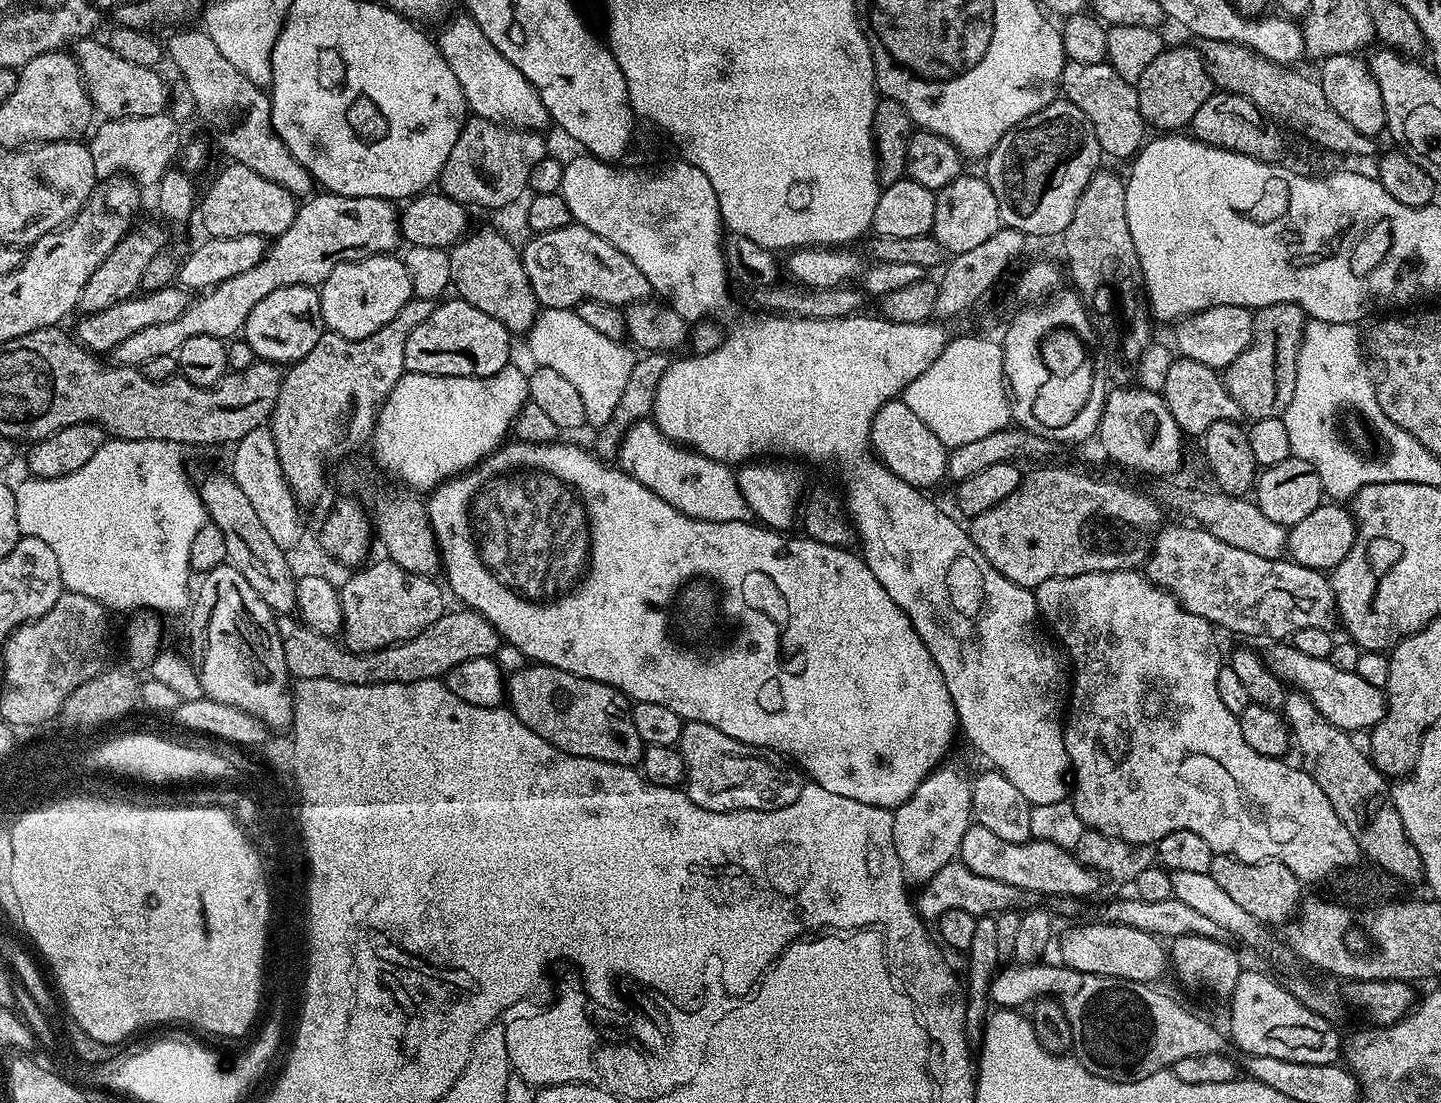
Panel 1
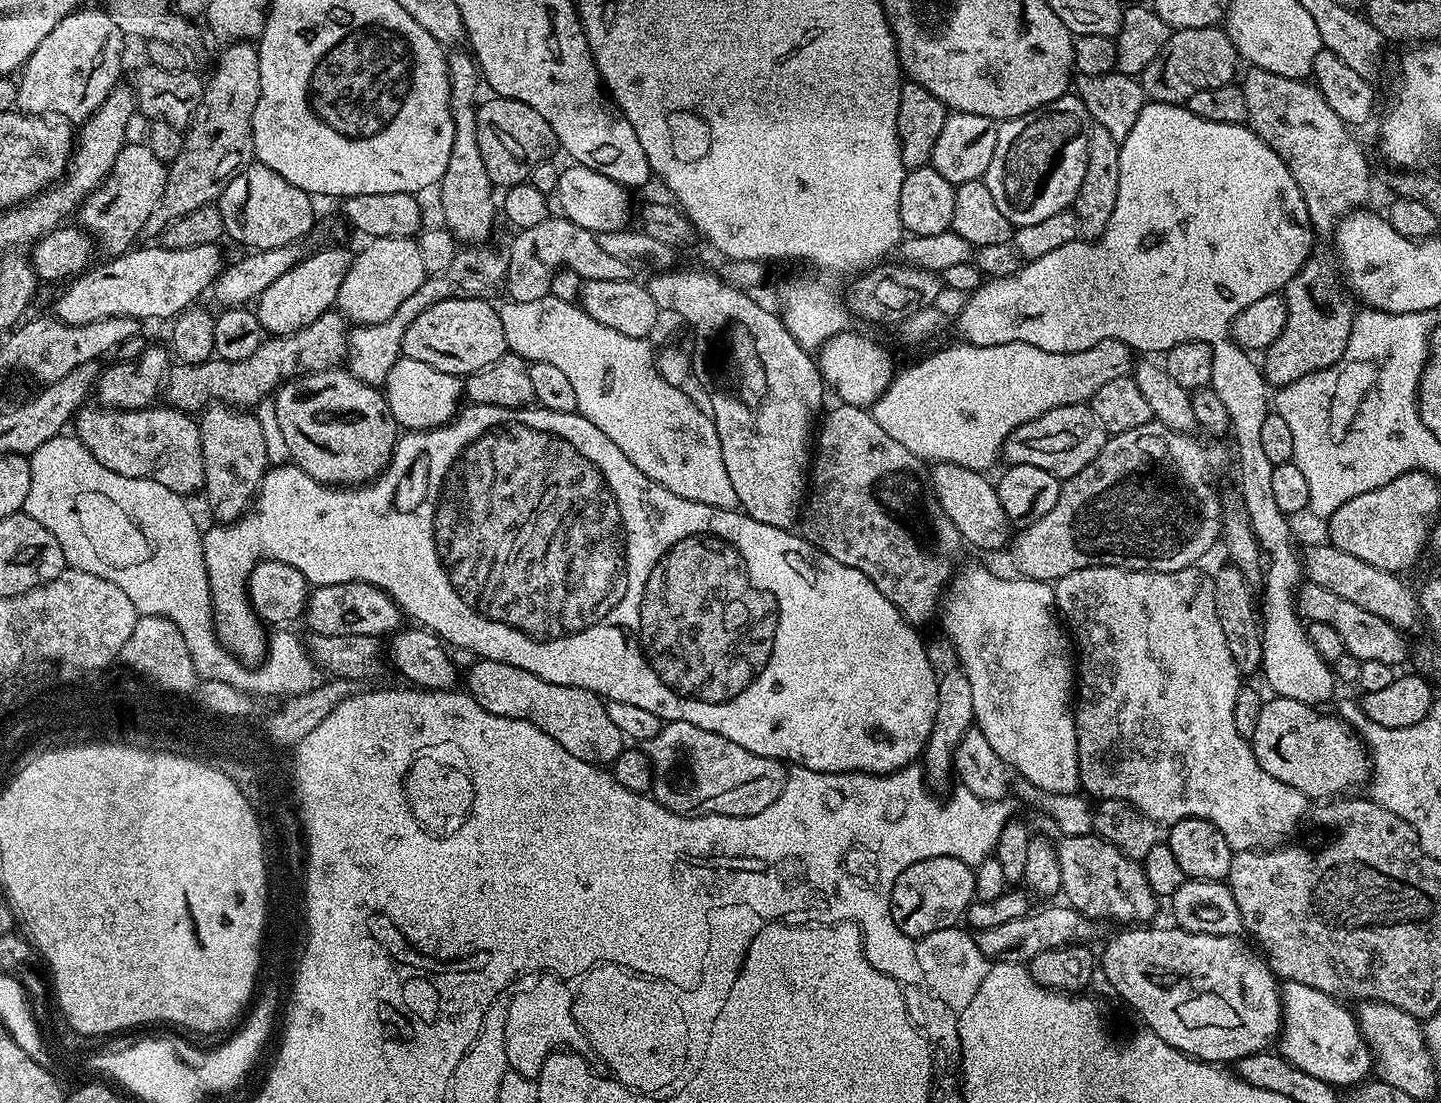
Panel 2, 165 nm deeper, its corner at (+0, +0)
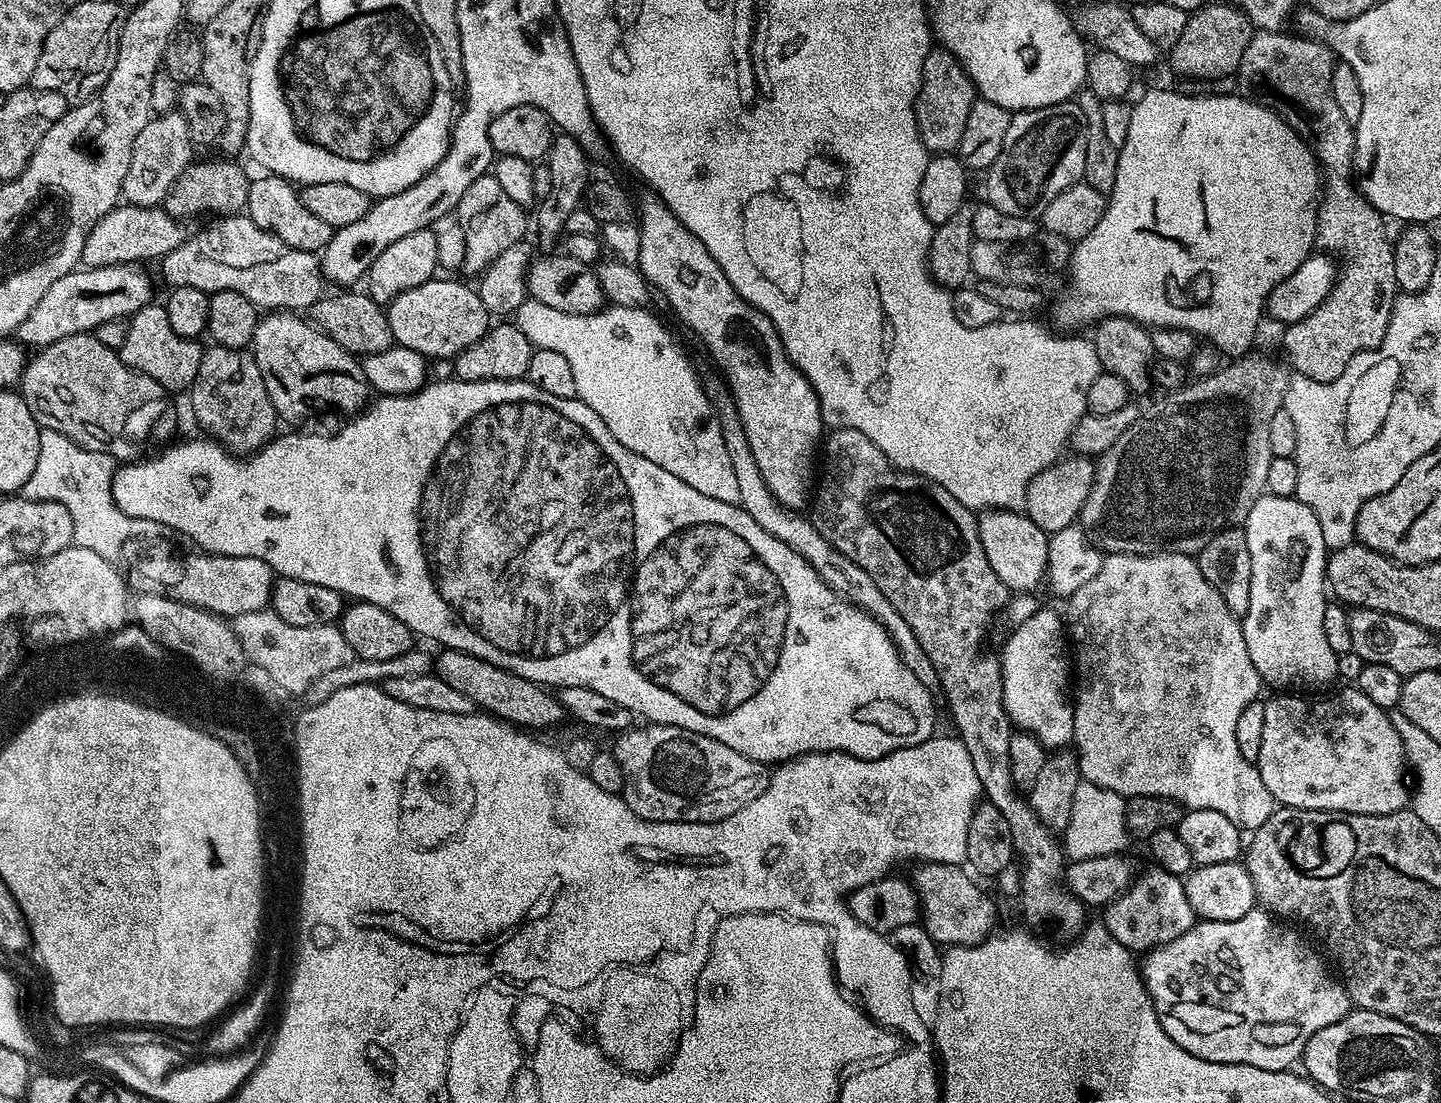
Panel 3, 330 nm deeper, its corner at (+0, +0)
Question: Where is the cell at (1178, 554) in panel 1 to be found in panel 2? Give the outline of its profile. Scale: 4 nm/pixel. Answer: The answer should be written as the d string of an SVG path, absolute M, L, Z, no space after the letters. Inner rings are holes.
M1301 583L1296 593L1296 611L1308 622L1330 622L1342 634L1345 652L1354 654L1354 658L1400 666L1408 656L1408 644L1401 629L1390 626L1378 614L1370 614L1370 610L1362 610L1362 606L1354 606L1354 602L1346 602L1346 598L1338 598L1338 594L1330 594L1330 590L1322 590L1322 586Z

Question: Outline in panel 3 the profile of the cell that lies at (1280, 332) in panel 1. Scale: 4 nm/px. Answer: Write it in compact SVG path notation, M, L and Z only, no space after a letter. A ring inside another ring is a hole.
M1253 31L1250 38L1250 46L1246 46L1246 50L1242 54L1242 62L1238 66L1238 70L1234 73L1239 87L1243 89L1249 97L1254 101L1259 101L1265 107L1270 108L1273 112L1289 124L1298 135L1302 137L1311 152L1314 153L1316 159L1322 169L1322 195L1318 200L1316 209L1316 242L1315 247L1324 254L1335 254L1337 257L1344 256L1345 264L1339 269L1336 285L1330 290L1330 294L1319 304L1310 314L1306 314L1306 318L1302 318L1298 322L1287 325L1283 329L1284 332L1284 352L1288 355L1288 360L1292 363L1291 371L1293 373L1310 378L1314 382L1330 382L1334 378L1338 378L1338 374L1342 374L1342 370L1346 370L1346 366L1350 366L1350 358L1357 356L1359 352L1366 352L1369 348L1377 348L1382 342L1382 338L1386 334L1386 330L1390 326L1390 314L1392 308L1396 305L1398 289L1396 287L1396 279L1394 278L1394 254L1392 253L1393 241L1388 240L1388 228L1385 217L1381 216L1380 211L1366 199L1354 183L1354 161L1356 159L1356 129L1350 122L1346 122L1346 117L1342 115L1342 110L1338 107L1338 102L1334 102L1334 90L1330 86L1330 78L1334 67L1334 53L1323 39L1307 40L1304 36L1287 36L1287 31L1278 32L1262 32Z

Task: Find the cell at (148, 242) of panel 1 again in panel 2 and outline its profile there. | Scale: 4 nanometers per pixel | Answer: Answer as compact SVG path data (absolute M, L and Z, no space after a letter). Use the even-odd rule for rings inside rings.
M237 40L223 45L220 57L216 60L216 73L204 84L204 96L200 100L198 110L194 114L192 123L184 132L182 150L178 158L167 165L165 189L157 208L146 219L143 235L152 238L159 237L168 225L173 224L178 218L190 214L199 208L207 208L215 205L220 199L222 190L240 172L241 168L247 168L253 163L252 151L252 119L254 118L254 106L258 106L260 97L260 53L255 43L247 40Z

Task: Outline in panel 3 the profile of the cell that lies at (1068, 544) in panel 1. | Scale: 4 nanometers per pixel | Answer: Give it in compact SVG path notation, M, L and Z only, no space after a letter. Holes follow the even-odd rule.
M1249 354L1239 357L1235 362L1228 362L1228 365L1217 367L1216 371L1210 376L1197 379L1187 386L1169 391L1149 412L1145 411L1110 450L1106 450L1103 456L1099 457L1096 464L1096 477L1094 486L1090 486L1090 494L1082 506L1078 517L1079 527L1083 528L1088 539L1100 549L1104 554L1134 554L1135 556L1153 556L1159 552L1177 552L1183 556L1192 556L1199 554L1226 525L1240 526L1243 525L1245 518L1250 514L1250 506L1259 496L1265 495L1266 492L1266 473L1270 467L1273 455L1270 450L1270 421L1273 420L1274 414L1284 407L1284 392L1288 389L1290 379L1289 373L1282 369L1276 368L1271 372L1267 368L1268 360L1264 356Z

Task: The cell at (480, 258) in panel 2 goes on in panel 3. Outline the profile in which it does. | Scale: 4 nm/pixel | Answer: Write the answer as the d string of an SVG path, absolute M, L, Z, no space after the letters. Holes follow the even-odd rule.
M491 174L479 176L470 182L466 194L462 194L462 202L458 202L454 213L455 223L466 230L466 262L463 271L469 272L473 278L479 277L510 246L521 243L525 239L524 231L530 228L530 220L526 210L513 202L502 190L498 178Z

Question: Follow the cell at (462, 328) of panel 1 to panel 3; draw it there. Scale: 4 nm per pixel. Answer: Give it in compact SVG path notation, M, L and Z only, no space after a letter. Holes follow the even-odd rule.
M433 278L395 296L386 311L393 341L401 348L409 348L426 358L448 356L454 358L466 346L478 342L488 333L490 317L475 287L459 284L456 278Z

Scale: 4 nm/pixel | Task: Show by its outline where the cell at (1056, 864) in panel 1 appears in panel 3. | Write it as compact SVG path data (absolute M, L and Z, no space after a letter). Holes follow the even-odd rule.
M1148 866L1141 876L1139 873L1128 890L1107 904L1103 912L1102 922L1110 934L1134 954L1147 953L1149 948L1170 942L1178 938L1178 934L1186 934L1198 920L1186 899L1183 879L1155 866Z

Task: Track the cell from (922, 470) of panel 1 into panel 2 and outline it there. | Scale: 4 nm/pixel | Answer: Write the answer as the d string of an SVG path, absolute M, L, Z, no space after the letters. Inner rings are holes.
M933 463L930 468L930 487L938 498L942 510L950 514L954 526L958 526L958 534L965 545L973 544L976 548L985 548L992 552L1009 543L1010 521L998 502L995 483L987 480L984 472L975 472L966 466L957 464Z

